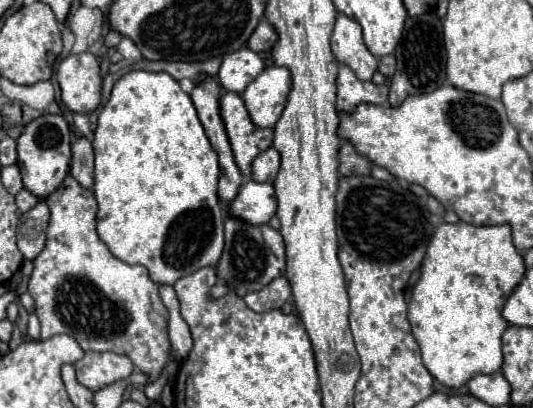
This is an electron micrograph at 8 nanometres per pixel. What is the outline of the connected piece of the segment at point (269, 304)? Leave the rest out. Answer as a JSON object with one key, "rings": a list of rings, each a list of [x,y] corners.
{"rings":[[[280,276],[274,282],[270,282],[268,286],[264,286],[262,290],[258,290],[254,294],[246,294],[244,302],[254,312],[268,312],[268,310],[282,308],[282,304],[288,298],[290,298],[290,284],[284,276]]]}

